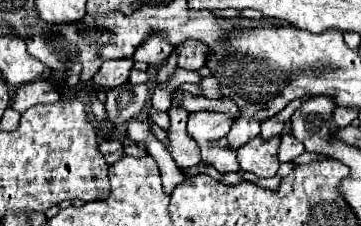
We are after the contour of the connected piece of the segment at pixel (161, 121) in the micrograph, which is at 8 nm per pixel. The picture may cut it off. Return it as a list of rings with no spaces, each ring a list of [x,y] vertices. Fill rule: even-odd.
[[[153,106],[149,108],[149,118],[159,126],[159,128],[163,128],[163,130],[169,130],[169,116],[167,116],[167,112],[161,112],[161,110],[155,110]]]

